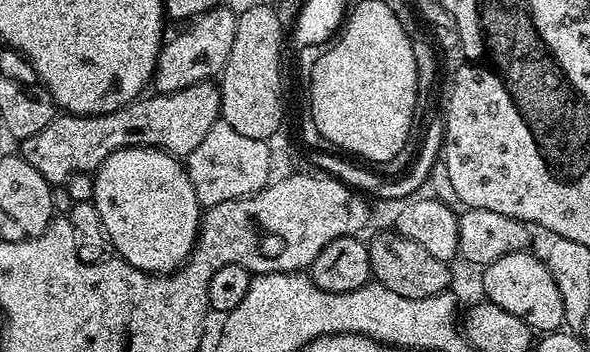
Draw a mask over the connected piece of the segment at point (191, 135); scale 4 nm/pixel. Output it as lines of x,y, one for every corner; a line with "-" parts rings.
216,82
187,85
187,89
157,93
154,96
154,99
134,99
126,107
102,115
58,114
57,118
51,121
51,125
47,125
47,129
35,133
35,137
20,140
19,153
28,163
35,165
39,173
43,173
48,183
58,185
57,183
67,182
72,175
81,175
84,171
96,172
97,168
103,165
103,161
111,157
111,153
128,147
158,147
169,155
188,157
193,150
199,148
199,143
210,132
211,127
221,119
221,88

